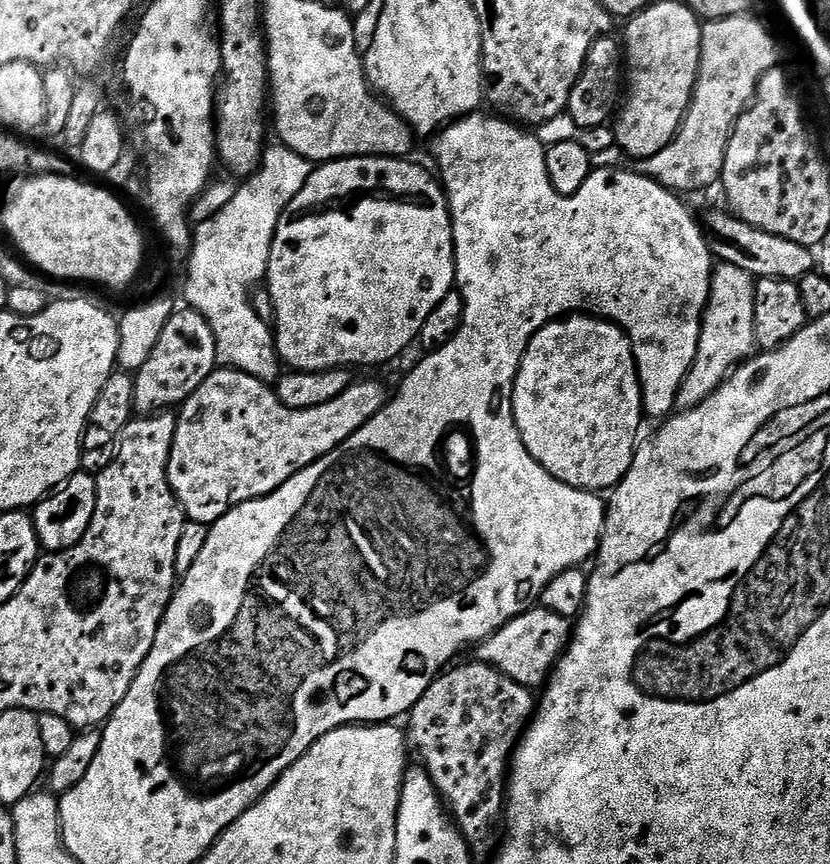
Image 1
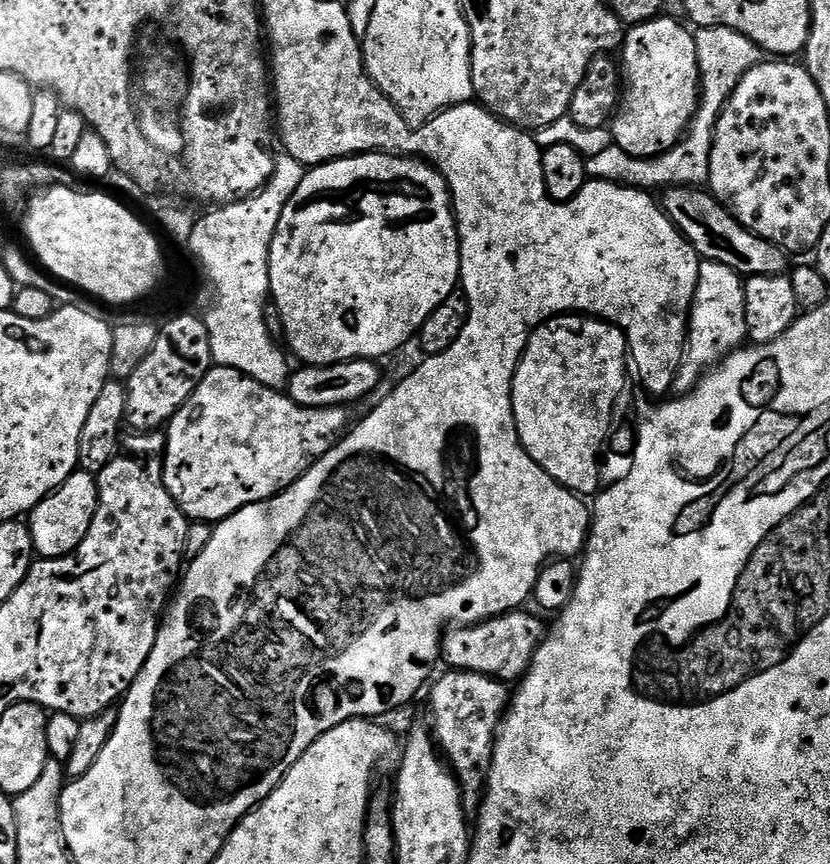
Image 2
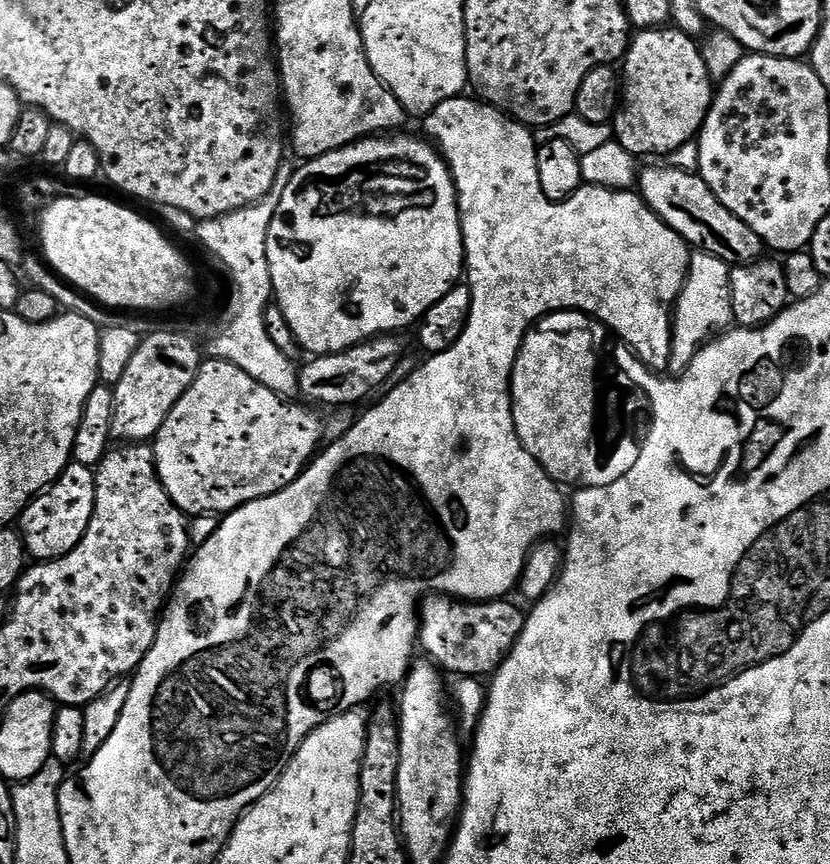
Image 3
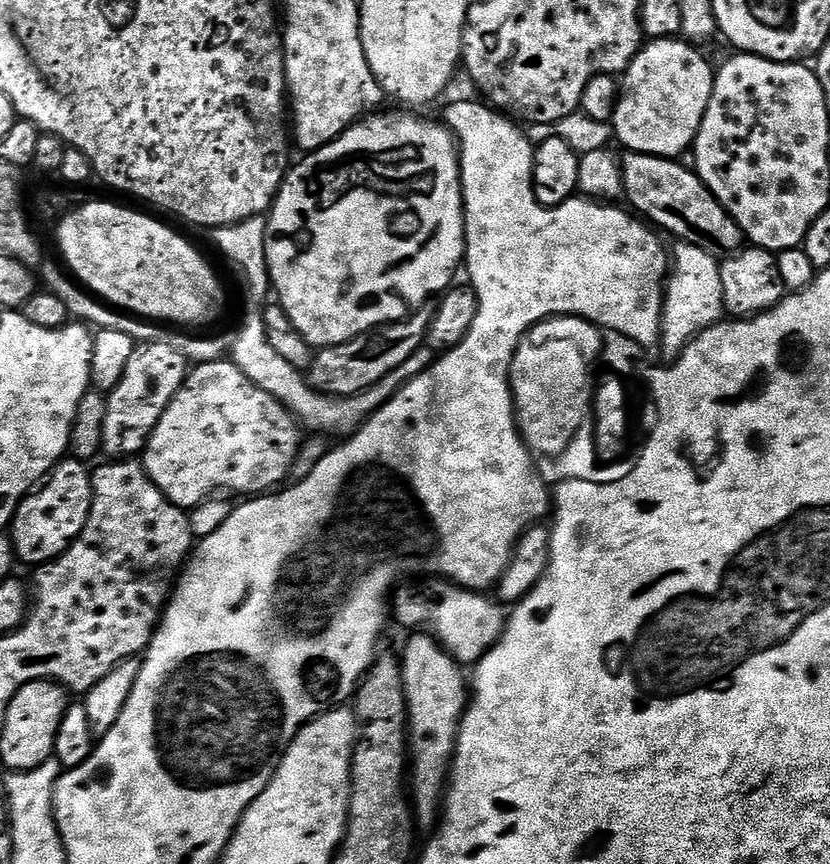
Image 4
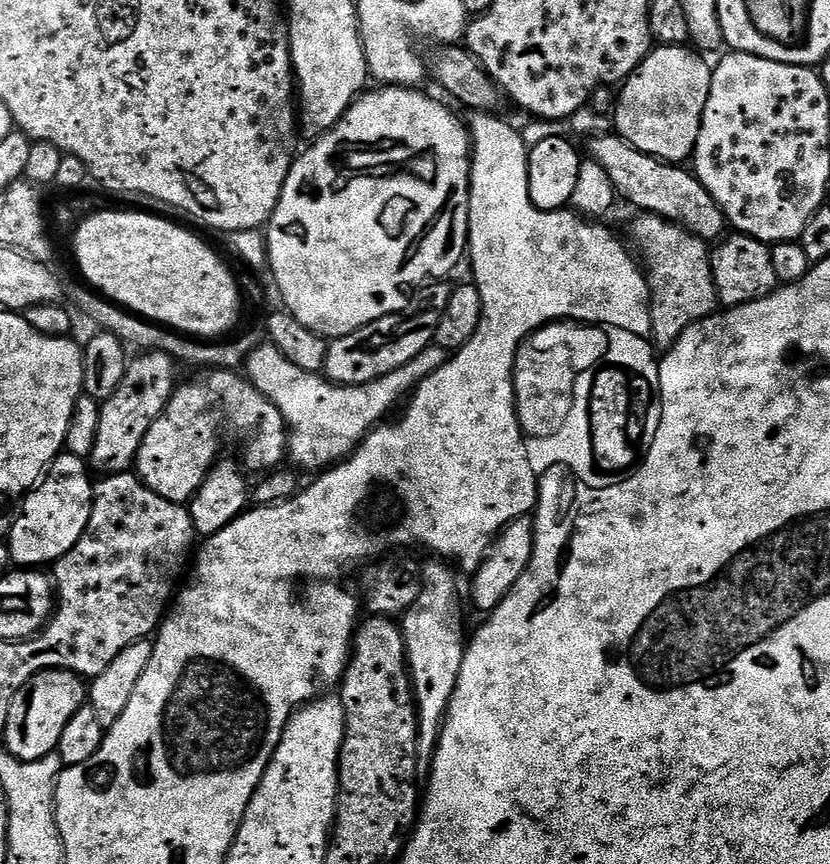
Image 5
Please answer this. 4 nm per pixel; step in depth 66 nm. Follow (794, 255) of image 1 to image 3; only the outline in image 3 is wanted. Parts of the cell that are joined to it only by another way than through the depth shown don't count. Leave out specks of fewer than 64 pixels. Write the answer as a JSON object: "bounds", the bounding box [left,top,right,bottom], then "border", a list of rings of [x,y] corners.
{"bounds":[638,166,765,266],"border":[[[671,166],[648,168],[645,172],[643,169],[638,176],[638,194],[666,226],[675,230],[697,252],[717,256],[730,266],[753,264],[765,255],[762,238],[758,238],[742,218],[730,214],[696,172],[683,172]]]}

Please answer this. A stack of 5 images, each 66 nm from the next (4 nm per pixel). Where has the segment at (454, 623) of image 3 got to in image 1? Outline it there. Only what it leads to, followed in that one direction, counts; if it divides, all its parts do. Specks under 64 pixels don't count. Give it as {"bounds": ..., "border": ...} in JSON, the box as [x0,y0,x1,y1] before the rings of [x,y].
{"bounds":[475,606,573,690],"border":[[[533,606],[475,645],[475,659],[479,663],[489,664],[491,668],[497,668],[506,674],[506,678],[518,682],[523,688],[540,690],[547,685],[556,661],[564,655],[573,631],[569,617],[560,616],[543,606]]]}

